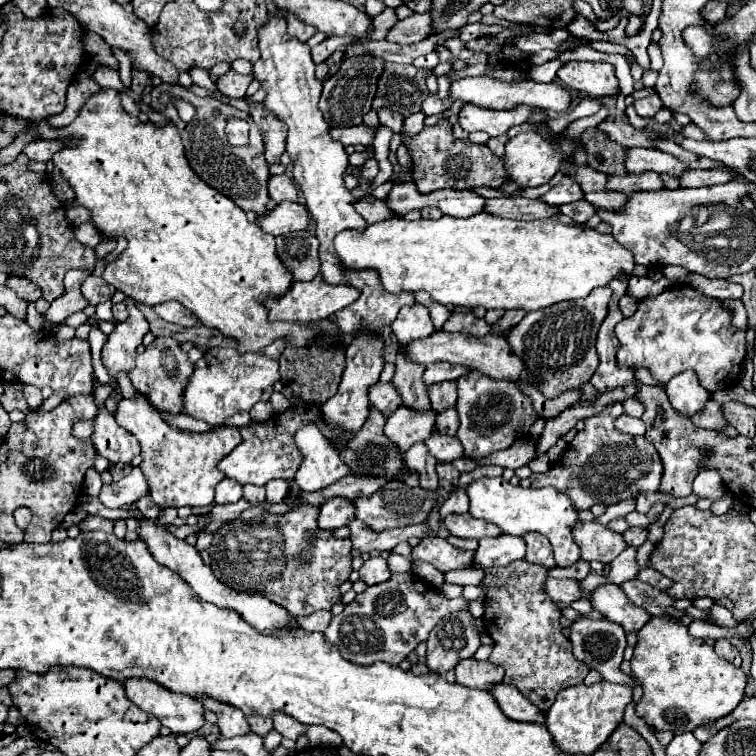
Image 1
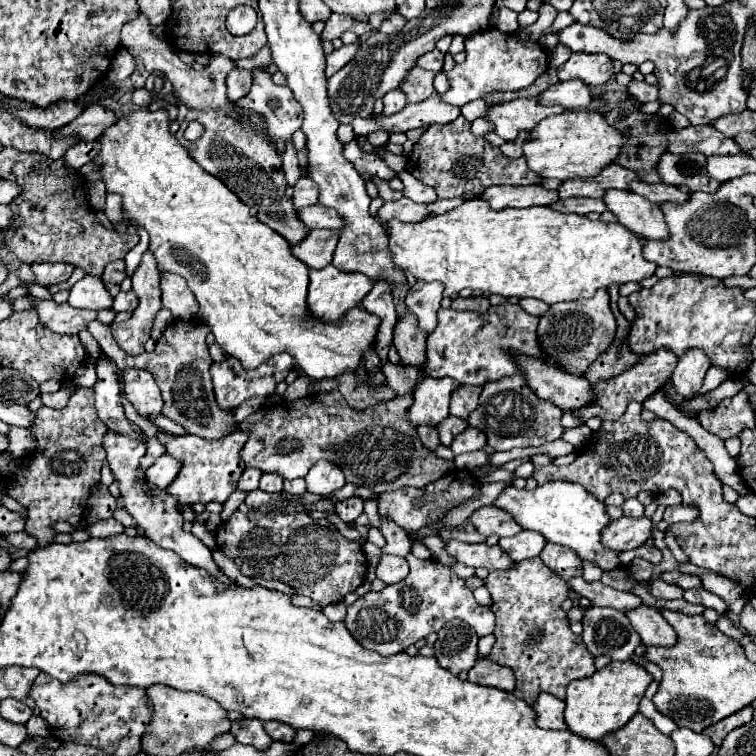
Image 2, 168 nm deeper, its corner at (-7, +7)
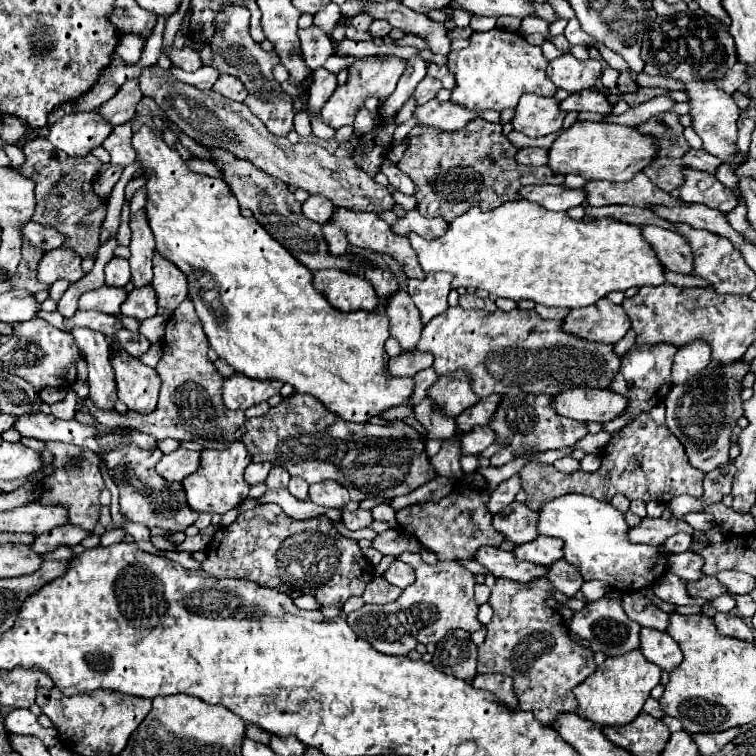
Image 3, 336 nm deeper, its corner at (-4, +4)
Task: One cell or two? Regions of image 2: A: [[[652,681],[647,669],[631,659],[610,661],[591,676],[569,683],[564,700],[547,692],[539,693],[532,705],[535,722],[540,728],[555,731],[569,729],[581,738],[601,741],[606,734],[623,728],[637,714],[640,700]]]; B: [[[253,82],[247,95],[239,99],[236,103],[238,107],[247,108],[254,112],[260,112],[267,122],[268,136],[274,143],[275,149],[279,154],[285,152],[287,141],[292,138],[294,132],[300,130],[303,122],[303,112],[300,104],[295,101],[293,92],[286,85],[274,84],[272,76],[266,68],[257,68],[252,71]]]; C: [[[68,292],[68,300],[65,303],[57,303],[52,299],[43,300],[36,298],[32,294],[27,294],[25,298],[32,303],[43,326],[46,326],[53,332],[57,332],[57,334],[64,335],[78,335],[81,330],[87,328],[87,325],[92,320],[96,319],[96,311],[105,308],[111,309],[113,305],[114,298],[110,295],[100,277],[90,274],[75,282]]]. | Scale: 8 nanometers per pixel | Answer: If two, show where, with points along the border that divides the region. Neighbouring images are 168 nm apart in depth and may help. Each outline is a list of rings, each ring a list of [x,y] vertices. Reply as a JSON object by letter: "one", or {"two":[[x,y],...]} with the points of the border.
{"A":{"two":[[564,700],[562,716],[567,729]]},"B":"one","C":{"two":[[66,302],[73,307],[95,311]]}}

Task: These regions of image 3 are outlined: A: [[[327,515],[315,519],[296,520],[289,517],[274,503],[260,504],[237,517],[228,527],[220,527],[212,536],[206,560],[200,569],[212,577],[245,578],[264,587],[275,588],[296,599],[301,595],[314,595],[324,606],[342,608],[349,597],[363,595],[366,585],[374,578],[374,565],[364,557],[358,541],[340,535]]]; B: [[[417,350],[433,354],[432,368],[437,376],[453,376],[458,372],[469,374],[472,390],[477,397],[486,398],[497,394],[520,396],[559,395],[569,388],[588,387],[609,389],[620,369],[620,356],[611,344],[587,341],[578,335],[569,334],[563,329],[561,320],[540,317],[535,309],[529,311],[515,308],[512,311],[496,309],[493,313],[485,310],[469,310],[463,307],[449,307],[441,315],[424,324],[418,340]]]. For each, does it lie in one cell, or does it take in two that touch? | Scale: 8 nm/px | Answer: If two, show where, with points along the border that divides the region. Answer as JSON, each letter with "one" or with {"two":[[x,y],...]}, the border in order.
{"A":"one","B":"one"}

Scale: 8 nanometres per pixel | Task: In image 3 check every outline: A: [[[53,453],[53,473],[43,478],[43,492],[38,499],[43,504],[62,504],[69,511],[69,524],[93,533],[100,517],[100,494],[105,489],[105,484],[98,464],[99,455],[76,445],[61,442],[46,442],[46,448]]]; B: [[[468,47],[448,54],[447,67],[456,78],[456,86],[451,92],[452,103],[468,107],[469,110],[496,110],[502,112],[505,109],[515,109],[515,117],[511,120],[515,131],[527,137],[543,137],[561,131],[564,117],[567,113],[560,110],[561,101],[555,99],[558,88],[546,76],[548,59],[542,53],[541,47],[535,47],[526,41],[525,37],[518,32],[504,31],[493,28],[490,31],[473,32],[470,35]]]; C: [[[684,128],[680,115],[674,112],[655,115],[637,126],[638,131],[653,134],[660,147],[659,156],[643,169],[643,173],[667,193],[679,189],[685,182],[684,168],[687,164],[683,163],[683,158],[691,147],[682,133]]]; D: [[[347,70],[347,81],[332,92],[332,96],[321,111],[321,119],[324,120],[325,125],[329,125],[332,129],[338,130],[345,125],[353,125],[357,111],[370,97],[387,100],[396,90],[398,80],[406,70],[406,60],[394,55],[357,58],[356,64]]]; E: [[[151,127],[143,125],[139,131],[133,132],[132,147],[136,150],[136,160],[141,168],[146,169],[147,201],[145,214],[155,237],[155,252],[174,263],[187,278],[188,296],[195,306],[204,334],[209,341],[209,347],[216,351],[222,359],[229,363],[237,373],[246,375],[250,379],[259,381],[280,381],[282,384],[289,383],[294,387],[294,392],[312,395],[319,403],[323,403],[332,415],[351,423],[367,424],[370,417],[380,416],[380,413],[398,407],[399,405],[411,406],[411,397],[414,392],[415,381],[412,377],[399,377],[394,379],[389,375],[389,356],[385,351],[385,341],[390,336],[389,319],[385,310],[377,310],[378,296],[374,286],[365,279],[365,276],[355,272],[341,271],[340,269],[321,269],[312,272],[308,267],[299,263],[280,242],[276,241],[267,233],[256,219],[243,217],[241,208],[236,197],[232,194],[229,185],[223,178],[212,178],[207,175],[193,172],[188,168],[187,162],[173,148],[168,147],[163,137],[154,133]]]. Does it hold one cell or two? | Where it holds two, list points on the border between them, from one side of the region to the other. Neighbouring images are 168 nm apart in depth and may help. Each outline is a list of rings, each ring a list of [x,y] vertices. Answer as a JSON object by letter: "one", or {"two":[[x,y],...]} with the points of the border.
{"A":"one","B":{"two":[[552,96],[525,93],[518,100],[515,108]]},"C":"one","D":"one","E":{"two":[[313,272],[313,285],[338,310],[343,312],[361,309],[368,311],[376,310]]}}

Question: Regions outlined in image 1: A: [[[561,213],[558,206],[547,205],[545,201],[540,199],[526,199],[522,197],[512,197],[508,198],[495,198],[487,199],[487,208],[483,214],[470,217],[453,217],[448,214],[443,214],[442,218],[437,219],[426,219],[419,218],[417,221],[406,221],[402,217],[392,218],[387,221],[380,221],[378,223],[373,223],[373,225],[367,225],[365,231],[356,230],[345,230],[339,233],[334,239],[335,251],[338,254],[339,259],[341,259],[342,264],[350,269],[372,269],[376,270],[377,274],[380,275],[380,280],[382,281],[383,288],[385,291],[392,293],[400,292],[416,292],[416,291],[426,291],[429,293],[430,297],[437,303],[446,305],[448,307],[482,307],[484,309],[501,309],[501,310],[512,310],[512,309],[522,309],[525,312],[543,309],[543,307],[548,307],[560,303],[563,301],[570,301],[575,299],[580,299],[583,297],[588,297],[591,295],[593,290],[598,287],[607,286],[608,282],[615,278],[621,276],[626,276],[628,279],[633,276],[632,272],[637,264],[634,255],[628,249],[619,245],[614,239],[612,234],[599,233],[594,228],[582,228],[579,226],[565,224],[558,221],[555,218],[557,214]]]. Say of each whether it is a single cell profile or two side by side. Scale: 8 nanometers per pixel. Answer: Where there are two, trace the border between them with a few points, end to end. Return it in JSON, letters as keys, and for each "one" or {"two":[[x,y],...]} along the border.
{"A":{"two":[[485,211],[513,219],[554,217]]}}

